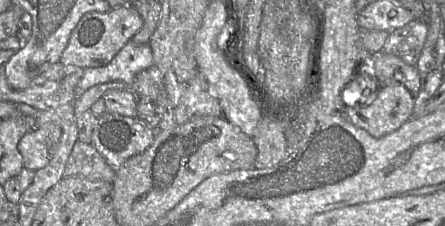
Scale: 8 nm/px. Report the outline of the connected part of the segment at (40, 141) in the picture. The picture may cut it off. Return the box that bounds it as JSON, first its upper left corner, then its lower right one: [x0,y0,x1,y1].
[18,123,61,171]

